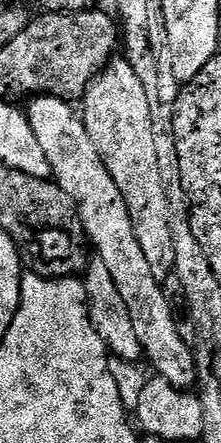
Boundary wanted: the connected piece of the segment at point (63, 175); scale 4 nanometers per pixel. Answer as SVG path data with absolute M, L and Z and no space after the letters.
M40 93L29 103L32 104L26 107L26 114L30 129L34 129L34 137L38 137L38 145L42 145L46 161L50 161L52 179L64 190L66 197L74 201L95 258L100 259L110 277L114 277L114 285L130 312L130 322L147 364L149 362L154 367L153 372L159 378L169 381L175 388L191 390L197 384L191 344L184 342L178 333L175 310L166 297L161 280L154 277L142 253L142 245L138 245L130 209L126 209L126 201L118 185L114 185L110 169L106 169L98 149L94 149L94 141L90 141L90 133L86 133L83 118L77 108L76 111L72 108L71 102L55 99L53 95Z

